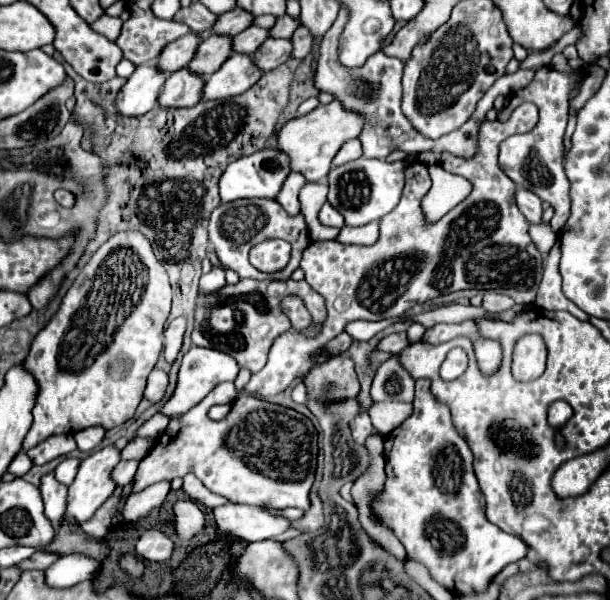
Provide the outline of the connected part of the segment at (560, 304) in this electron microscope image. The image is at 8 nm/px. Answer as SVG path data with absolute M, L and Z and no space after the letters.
M552 256L554 260L546 260L544 262L544 274L542 274L542 282L536 290L536 300L534 304L542 310L562 310L570 312L572 316L588 321L589 315L580 308L576 308L570 300L566 300L566 296L562 296L560 290L560 272L558 272L558 256Z

